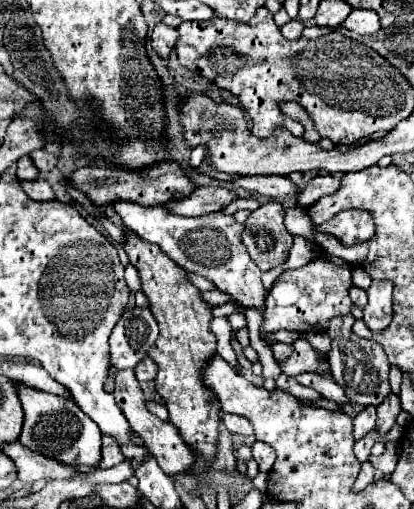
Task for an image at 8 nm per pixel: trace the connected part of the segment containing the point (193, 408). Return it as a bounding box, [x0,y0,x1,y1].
[124,230,220,460]

